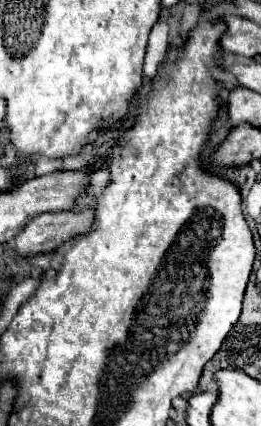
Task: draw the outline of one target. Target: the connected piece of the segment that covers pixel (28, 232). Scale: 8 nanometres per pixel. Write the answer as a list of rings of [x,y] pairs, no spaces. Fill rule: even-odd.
[[[94,210],[50,212],[36,216],[18,236],[16,252],[22,256],[52,252],[74,236],[86,234],[94,222]]]

